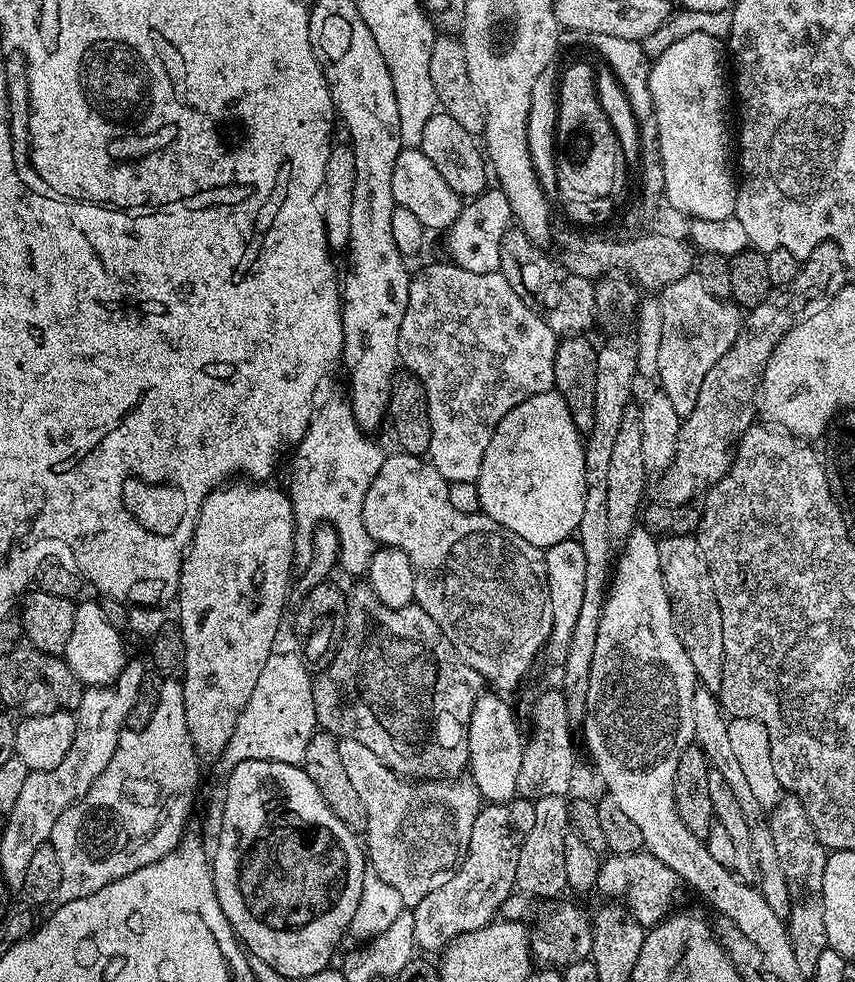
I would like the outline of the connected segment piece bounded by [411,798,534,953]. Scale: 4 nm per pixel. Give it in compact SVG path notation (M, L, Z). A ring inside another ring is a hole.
M513 798L501 804L485 803L481 807L478 818L474 818L474 830L470 830L470 846L452 877L430 890L430 894L411 909L411 939L417 949L439 953L462 934L485 928L497 919L506 898L513 895L518 854L533 827L534 803L531 800Z

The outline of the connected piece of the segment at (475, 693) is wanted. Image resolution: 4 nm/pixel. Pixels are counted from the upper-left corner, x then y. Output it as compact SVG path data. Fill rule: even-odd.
M379 602L372 604L349 603L348 615L344 618L344 634L339 648L336 649L334 658L323 670L315 673L312 681L312 693L314 694L314 710L316 711L317 725L323 731L332 733L337 738L362 742L362 746L372 748L374 754L385 764L388 769L401 778L423 778L428 782L440 782L445 778L456 778L468 767L468 723L470 714L474 710L474 702L479 698L481 692L485 691L486 681L454 650L454 646L444 637L440 627L418 606L409 606L406 608L388 608Z

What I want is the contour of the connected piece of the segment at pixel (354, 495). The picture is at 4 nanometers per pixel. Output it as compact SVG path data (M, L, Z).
M332 400L315 409L306 434L296 445L292 456L292 473L288 476L286 493L294 514L294 542L292 562L296 566L307 565L312 559L312 535L321 523L320 512L332 512L340 516L344 504L359 506L370 490L370 482L380 469L386 452L372 441L373 437L358 426L351 403Z

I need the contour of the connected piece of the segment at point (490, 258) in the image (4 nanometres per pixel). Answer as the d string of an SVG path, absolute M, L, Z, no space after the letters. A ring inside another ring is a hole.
M499 186L487 187L479 196L473 197L467 201L461 210L461 214L448 229L449 256L462 269L470 270L471 273L488 274L497 271L501 260L501 240L504 234L512 226L512 211L510 210L509 199Z

